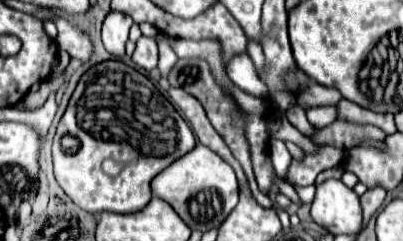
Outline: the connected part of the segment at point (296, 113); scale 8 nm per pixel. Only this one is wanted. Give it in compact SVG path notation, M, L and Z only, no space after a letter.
M293 105L285 115L287 115L289 123L295 125L303 135L313 133L313 125L307 121L307 117L305 117L305 109L303 109L301 105Z

